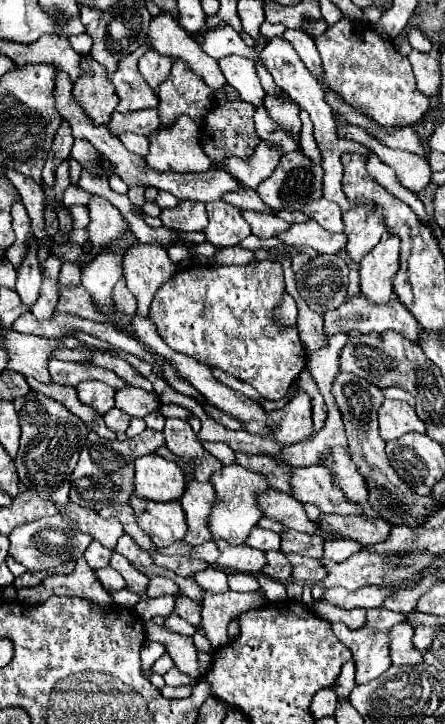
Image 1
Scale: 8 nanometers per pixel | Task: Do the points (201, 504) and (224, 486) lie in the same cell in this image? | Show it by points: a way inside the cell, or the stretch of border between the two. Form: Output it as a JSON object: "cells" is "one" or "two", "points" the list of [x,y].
{"cells":"two","points":[[210,482],[215,488],[216,495],[207,525],[211,532],[212,540]]}

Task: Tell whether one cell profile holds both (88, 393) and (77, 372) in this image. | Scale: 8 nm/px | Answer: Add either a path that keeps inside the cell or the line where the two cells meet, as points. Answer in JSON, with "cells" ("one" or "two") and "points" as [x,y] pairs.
{"cells":"two","points":[[76,386],[81,381],[99,380],[104,381],[116,390]]}

